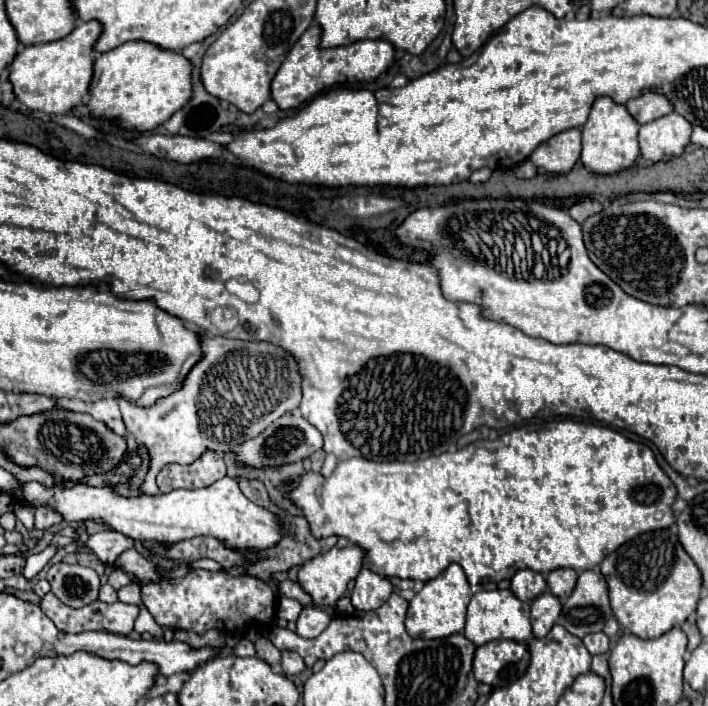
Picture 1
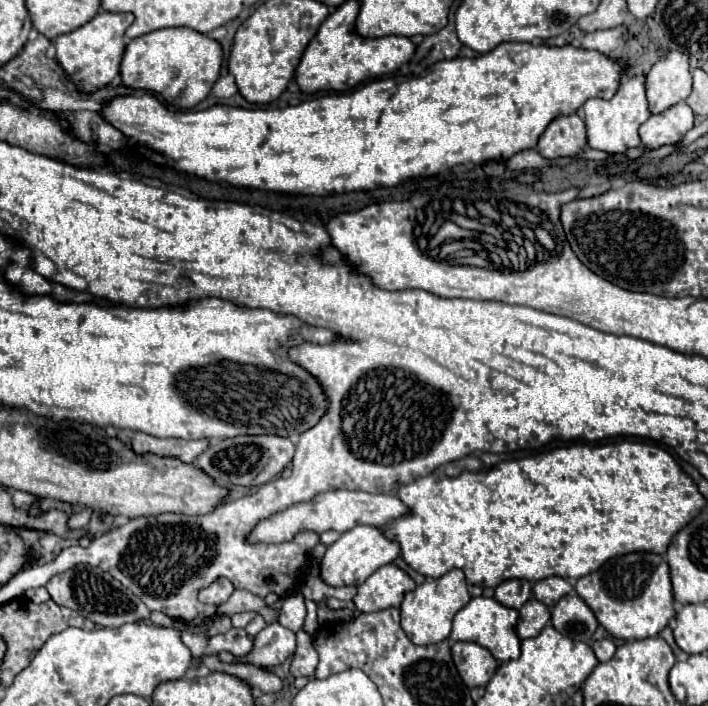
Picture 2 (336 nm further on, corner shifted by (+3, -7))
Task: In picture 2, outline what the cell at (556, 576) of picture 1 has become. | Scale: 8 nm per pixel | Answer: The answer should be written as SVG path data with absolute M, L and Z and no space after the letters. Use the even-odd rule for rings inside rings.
M550 576L544 578L540 582L536 582L532 586L532 594L536 600L540 600L542 604L546 604L548 608L552 608L562 596L566 596L572 590L572 584L566 578L560 576Z

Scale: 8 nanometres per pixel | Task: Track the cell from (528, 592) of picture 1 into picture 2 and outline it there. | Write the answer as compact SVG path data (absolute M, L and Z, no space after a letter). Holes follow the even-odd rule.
M506 580L496 588L494 598L500 604L518 610L530 598L530 594L532 594L532 588L528 580Z

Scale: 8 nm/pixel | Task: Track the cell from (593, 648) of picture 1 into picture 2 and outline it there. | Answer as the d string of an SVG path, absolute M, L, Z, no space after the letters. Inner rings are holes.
M604 638L604 640L594 642L592 648L594 648L594 654L596 654L596 658L600 662L608 662L614 656L614 652L616 652L616 644L610 638Z

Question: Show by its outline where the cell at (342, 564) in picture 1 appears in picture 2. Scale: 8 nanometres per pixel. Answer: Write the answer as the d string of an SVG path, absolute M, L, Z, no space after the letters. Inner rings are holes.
M356 526L348 532L344 532L334 544L328 546L322 566L320 566L320 576L330 586L358 586L372 572L390 564L394 558L398 558L398 554L400 554L400 544L396 540L384 536L384 532L380 528Z

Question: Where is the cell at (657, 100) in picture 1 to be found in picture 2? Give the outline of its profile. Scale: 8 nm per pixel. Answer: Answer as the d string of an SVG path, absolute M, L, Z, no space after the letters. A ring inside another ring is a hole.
M666 52L646 76L650 112L658 114L692 92L690 62L684 52Z

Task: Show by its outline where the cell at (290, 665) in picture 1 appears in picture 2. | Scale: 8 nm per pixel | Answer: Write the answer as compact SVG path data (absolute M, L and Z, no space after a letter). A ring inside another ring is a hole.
M300 630L298 634L298 648L292 656L292 666L290 666L290 672L294 676L308 676L312 678L314 672L316 672L316 666L318 666L318 654L312 646L312 638Z

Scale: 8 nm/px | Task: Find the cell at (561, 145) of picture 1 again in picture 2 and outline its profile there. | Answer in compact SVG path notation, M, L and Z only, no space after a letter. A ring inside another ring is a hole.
M578 114L554 118L538 140L538 152L544 158L576 156L586 146L586 124Z

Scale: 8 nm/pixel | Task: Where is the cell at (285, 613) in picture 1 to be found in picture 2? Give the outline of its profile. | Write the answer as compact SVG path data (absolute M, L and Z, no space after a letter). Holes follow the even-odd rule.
M300 592L288 594L282 600L282 608L280 608L280 618L278 622L286 628L290 628L292 632L298 632L304 624L306 618L306 604L304 604L304 596Z

